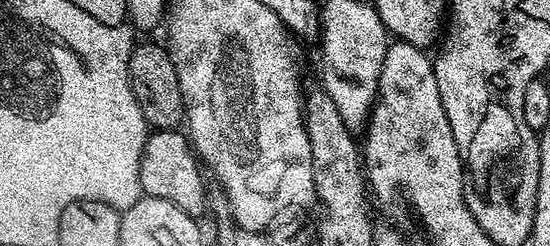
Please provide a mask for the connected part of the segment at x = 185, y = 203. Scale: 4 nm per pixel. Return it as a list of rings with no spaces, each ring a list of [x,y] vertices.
[[[160,129],[148,136],[141,163],[139,164],[139,187],[146,196],[169,199],[181,211],[192,215],[206,210],[209,205],[209,185],[203,182],[197,156],[186,132],[179,129]]]

